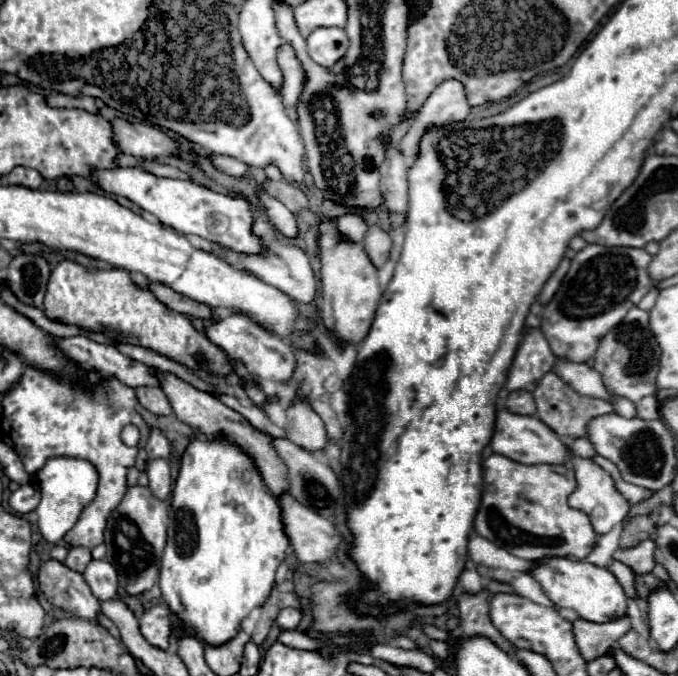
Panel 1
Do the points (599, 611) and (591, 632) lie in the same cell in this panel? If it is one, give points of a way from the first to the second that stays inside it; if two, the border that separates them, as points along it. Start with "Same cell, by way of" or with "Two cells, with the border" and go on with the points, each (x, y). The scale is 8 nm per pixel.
Two cells, with the border (575, 617), (585, 619), (585, 621), (592, 621), (595, 623), (606, 623), (611, 621), (611, 619), (618, 619), (626, 615)

